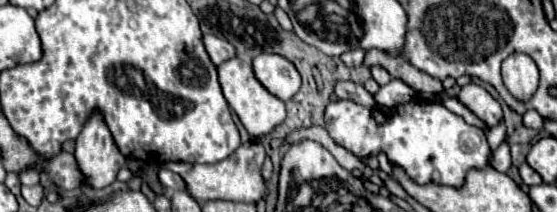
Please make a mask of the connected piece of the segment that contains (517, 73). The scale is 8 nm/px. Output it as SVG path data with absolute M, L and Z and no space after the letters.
M514 53L514 55L506 57L502 63L502 79L504 79L504 85L508 87L508 91L516 99L528 101L532 97L532 93L538 89L536 63L528 55Z

